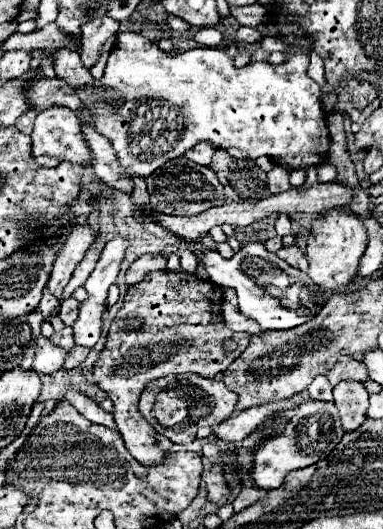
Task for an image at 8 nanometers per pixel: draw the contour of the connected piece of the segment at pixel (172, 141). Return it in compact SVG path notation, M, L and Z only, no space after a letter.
M123 32L117 38L115 52L109 54L105 74L95 84L83 88L69 86L61 76L47 78L37 74L25 82L25 100L33 110L45 110L53 104L65 106L77 116L89 114L89 122L103 134L115 148L119 166L129 178L147 178L171 158L181 156L197 142L211 142L225 148L233 158L259 158L269 156L275 162L295 170L311 164L321 164L329 150L329 132L325 112L321 108L321 88L309 74L309 48L289 44L285 50L287 60L273 66L271 62L249 62L245 68L235 68L233 60L223 48L191 48L183 52L163 52L157 44L141 34Z

